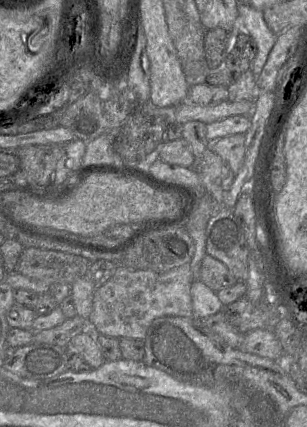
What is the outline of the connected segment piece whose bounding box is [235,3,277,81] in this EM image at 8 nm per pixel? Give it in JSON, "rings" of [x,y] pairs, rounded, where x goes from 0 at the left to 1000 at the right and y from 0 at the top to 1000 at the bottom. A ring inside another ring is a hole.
{"rings":[[[775,7],[772,66],[801,73],[837,105],[837,124],[818,143],[814,164],[834,180],[847,176],[886,117],[902,82],[883,73],[857,40],[857,23],[818,12]]]}

